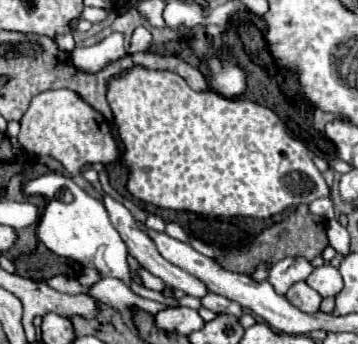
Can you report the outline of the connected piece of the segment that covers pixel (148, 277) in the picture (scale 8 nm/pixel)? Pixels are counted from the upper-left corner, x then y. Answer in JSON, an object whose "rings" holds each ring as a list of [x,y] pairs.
{"rings":[[[142,266],[136,270],[136,274],[138,274],[138,278],[140,278],[140,282],[146,286],[146,288],[150,288],[150,290],[162,290],[166,284],[160,280],[160,278],[156,278],[156,276],[152,276],[148,270],[144,270]]]}

